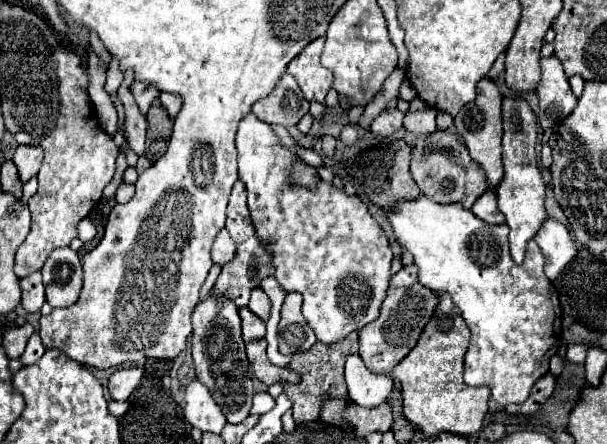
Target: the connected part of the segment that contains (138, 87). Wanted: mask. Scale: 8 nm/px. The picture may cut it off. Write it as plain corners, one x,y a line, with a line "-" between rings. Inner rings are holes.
133,82
131,84
131,94
133,94
141,114
147,114
153,98
159,96
159,90
155,86
149,86
149,84
143,84
143,82

